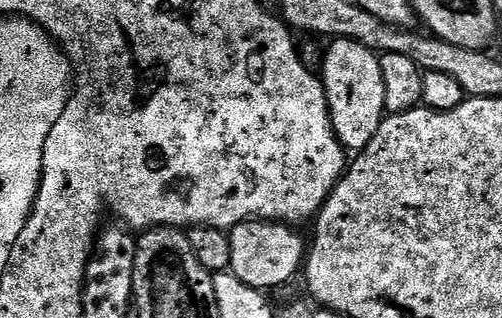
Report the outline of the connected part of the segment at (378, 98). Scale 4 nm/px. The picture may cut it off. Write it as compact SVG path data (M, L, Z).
M332 39L323 60L321 79L331 111L331 130L348 153L362 152L377 134L385 119L385 88L379 56L356 40Z

